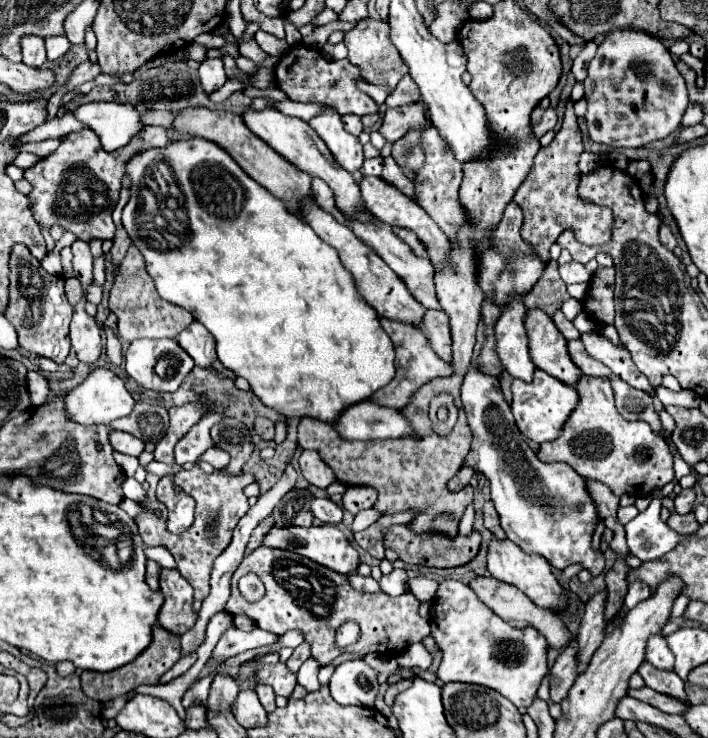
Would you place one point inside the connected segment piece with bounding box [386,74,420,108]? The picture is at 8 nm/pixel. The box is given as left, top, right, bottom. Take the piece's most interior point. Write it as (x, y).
(406, 92)

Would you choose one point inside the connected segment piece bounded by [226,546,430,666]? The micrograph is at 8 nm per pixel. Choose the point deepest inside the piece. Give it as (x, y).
(301, 594)

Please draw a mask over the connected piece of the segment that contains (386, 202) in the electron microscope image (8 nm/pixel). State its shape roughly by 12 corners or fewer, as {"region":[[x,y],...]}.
{"region":[[378,176],[360,180],[380,222],[418,234],[436,268],[450,240],[416,202]]}

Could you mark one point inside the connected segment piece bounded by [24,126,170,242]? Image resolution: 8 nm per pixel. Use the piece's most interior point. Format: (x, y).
(77, 186)

